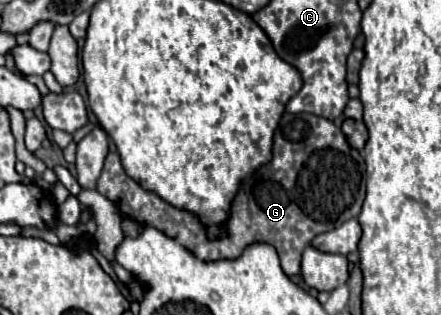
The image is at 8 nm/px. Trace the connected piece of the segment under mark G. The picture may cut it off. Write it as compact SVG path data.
M284 114L274 134L272 162L258 168L240 184L226 224L226 238L210 242L204 226L194 214L178 210L156 194L140 188L126 176L116 152L106 156L98 192L112 200L122 216L132 218L142 226L154 226L168 238L178 240L202 262L234 260L246 246L264 242L276 248L284 274L292 276L300 274L302 250L314 236L334 230L360 214L364 202L364 172L366 164L362 154L346 142L346 136L334 122L314 114Z

